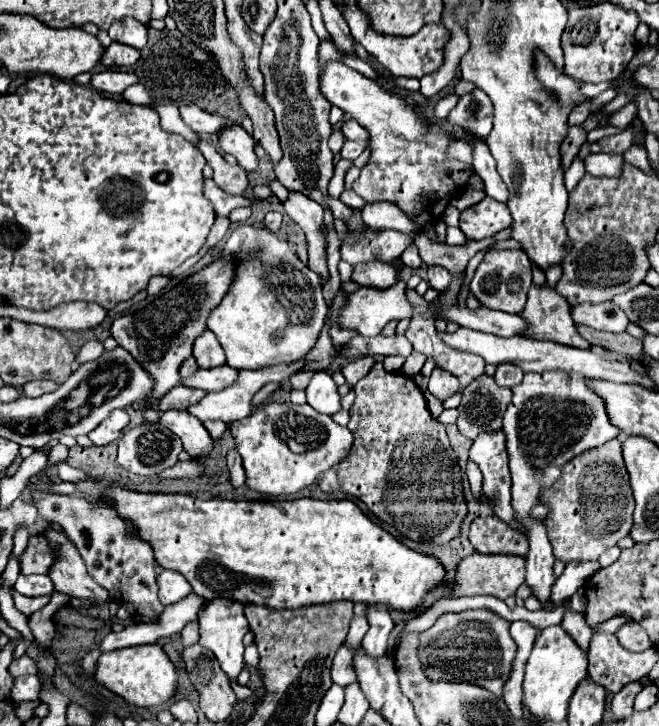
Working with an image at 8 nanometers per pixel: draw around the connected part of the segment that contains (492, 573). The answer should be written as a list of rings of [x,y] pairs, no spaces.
[[[471,554],[457,566],[457,582],[455,596],[475,596],[475,594],[491,594],[501,600],[515,596],[517,588],[525,582],[525,558],[513,554]]]

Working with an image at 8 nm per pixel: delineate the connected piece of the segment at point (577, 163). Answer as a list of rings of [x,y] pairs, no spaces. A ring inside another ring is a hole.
[[[575,158],[573,164],[565,170],[565,188],[571,192],[577,186],[577,182],[583,178],[583,174],[585,174],[585,166],[579,158]]]

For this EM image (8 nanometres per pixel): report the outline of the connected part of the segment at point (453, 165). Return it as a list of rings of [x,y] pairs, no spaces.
[[[343,62],[321,66],[319,86],[333,106],[339,106],[371,132],[371,158],[353,182],[353,190],[367,202],[389,200],[397,204],[421,228],[437,224],[449,200],[467,184],[473,172],[471,166],[445,158],[447,144],[453,136],[441,126],[423,126],[423,118],[413,104],[395,92],[383,90],[375,80],[365,78]]]

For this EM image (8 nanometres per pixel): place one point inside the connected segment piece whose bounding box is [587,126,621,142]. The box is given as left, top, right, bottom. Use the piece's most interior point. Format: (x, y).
(594, 135)

